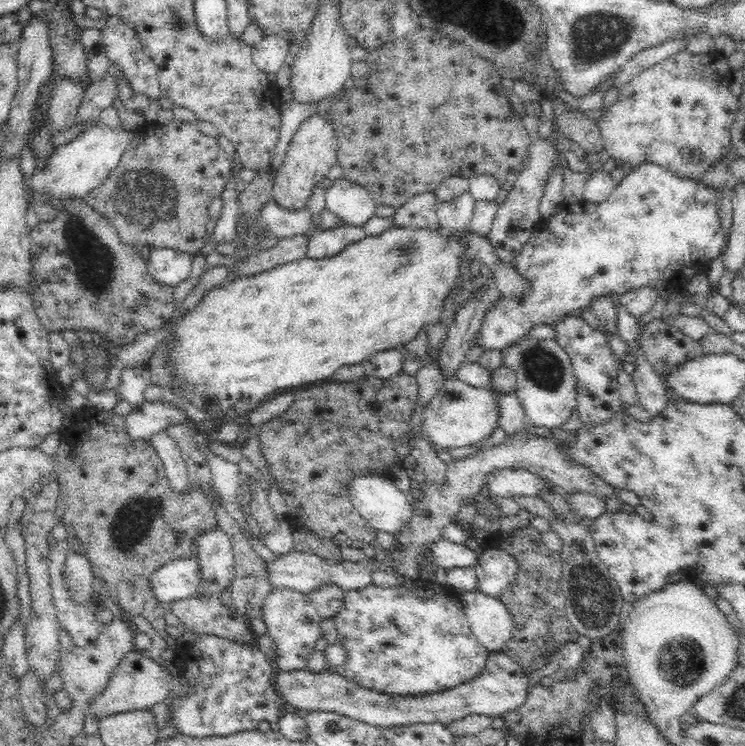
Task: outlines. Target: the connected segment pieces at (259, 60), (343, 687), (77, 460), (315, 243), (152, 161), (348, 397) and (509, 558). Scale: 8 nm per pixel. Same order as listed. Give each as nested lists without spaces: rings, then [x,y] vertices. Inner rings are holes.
[[[264,35],[264,38],[253,45],[254,64],[265,73],[278,72],[284,64],[291,44],[280,35]]]
[[[502,651],[489,653],[486,666],[472,680],[440,692],[429,692],[418,696],[384,694],[371,688],[364,688],[348,680],[337,670],[320,672],[312,672],[307,668],[293,671],[276,670],[273,682],[278,695],[285,700],[289,709],[301,709],[310,714],[318,712],[346,716],[354,722],[382,728],[414,723],[440,723],[449,726],[452,721],[472,714],[482,714],[493,719],[502,717],[523,704],[531,687],[528,683],[528,674],[524,673],[518,661],[504,655]]]
[[[92,406],[76,413],[72,424],[65,424],[60,431],[61,441],[54,460],[55,479],[59,484],[56,516],[66,526],[73,552],[83,552],[92,563],[96,598],[111,600],[126,612],[143,616],[167,640],[167,644],[174,647],[174,638],[164,631],[168,626],[164,620],[167,606],[155,597],[149,588],[149,580],[164,564],[194,553],[196,537],[218,526],[214,517],[217,504],[194,487],[188,494],[173,492],[163,463],[151,443],[129,438],[126,430],[123,416]]]
[[[351,225],[336,226],[329,230],[314,231],[307,237],[306,256],[312,259],[327,259],[339,255],[349,244],[366,237],[364,228]]]
[[[175,118],[164,124],[138,121],[135,137],[117,167],[98,188],[83,196],[84,202],[100,212],[126,244],[136,248],[150,244],[153,248],[176,249],[193,257],[202,249],[206,224],[210,220],[209,204],[214,197],[221,196],[224,184],[228,182],[229,160],[216,137],[202,133],[196,125],[196,122]]]
[[[400,372],[390,376],[390,378],[382,379],[367,373],[358,380],[352,382],[328,382],[322,386],[308,388],[307,390],[300,390],[295,392],[295,397],[290,408],[274,417],[273,420],[262,424],[259,427],[260,447],[264,461],[267,465],[267,474],[276,481],[276,486],[280,489],[280,493],[286,503],[286,516],[284,522],[290,525],[294,531],[306,529],[314,531],[321,537],[328,538],[341,546],[351,546],[357,549],[372,543],[376,536],[376,531],[368,524],[368,521],[362,518],[362,515],[356,511],[356,507],[352,505],[352,498],[350,497],[351,480],[356,476],[382,476],[392,478],[392,468],[394,466],[403,466],[404,460],[412,454],[412,436],[414,436],[414,427],[412,427],[412,417],[415,408],[417,407],[419,393],[419,384],[416,377],[408,375],[408,373]]]
[[[494,547],[484,548],[479,556],[478,563],[473,567],[477,577],[476,590],[498,597],[515,580],[518,562],[510,553]]]

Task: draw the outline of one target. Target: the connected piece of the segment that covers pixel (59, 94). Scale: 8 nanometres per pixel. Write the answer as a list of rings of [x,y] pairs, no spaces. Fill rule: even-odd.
[[[58,79],[47,108],[47,118],[56,131],[72,128],[88,84],[80,79]]]

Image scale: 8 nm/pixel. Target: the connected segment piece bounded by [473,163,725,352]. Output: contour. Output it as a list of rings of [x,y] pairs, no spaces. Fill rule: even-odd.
[[[642,163],[633,167],[629,174],[624,175],[624,178],[615,186],[611,195],[608,196],[604,203],[592,204],[584,201],[575,203],[562,202],[560,210],[551,216],[552,220],[548,220],[548,222],[545,223],[539,222],[535,226],[535,230],[528,239],[528,242],[524,245],[523,251],[513,260],[512,267],[527,280],[529,289],[526,290],[525,296],[518,297],[517,299],[516,297],[507,299],[500,297],[500,300],[486,311],[482,321],[483,325],[476,333],[473,344],[480,344],[485,350],[499,350],[502,352],[510,345],[513,345],[518,339],[524,337],[524,334],[526,334],[532,326],[536,326],[536,324],[552,325],[554,322],[558,322],[560,318],[568,316],[568,314],[571,315],[573,312],[580,312],[580,310],[588,306],[592,298],[596,298],[596,296],[608,296],[609,294],[621,295],[632,289],[644,288],[644,286],[649,285],[655,288],[656,292],[659,292],[659,296],[678,298],[684,296],[685,288],[688,288],[688,281],[692,280],[693,276],[700,276],[701,273],[707,273],[709,265],[712,264],[712,260],[716,260],[716,256],[718,256],[722,250],[725,237],[720,218],[716,213],[716,202],[718,202],[718,198],[720,198],[720,192],[714,190],[712,187],[708,187],[702,181],[696,182],[674,175],[674,173],[668,172],[668,169],[662,168],[656,163]]]

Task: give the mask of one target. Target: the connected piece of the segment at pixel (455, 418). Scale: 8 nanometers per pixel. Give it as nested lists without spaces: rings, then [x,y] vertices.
[[[455,376],[446,377],[441,390],[434,394],[430,402],[426,402],[422,410],[423,440],[429,442],[431,446],[435,444],[448,450],[476,445],[488,438],[499,423],[498,398],[499,394],[488,391],[486,387],[476,388],[458,380]]]

